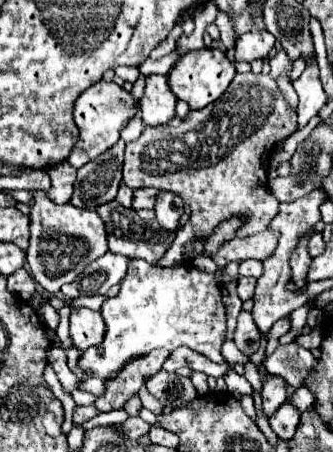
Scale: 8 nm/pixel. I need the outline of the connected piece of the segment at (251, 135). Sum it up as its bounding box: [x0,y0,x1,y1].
[123,73,297,267]

